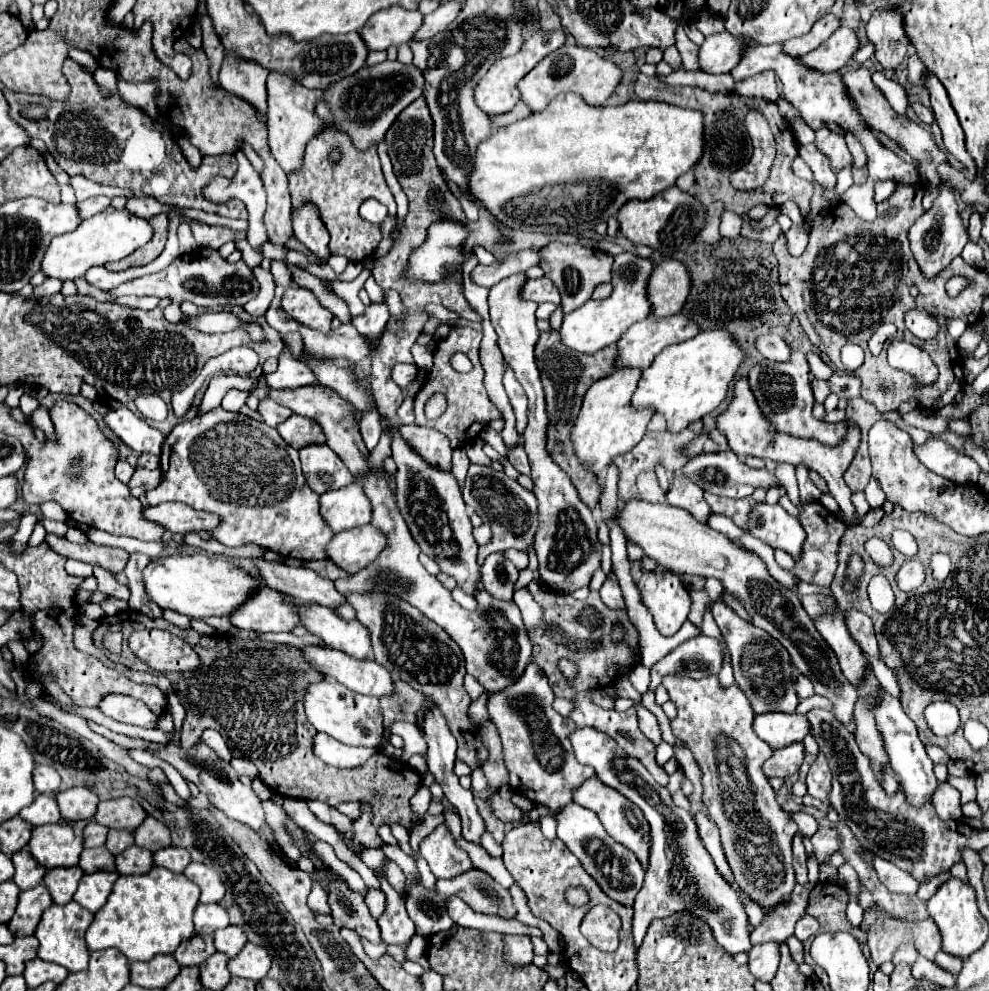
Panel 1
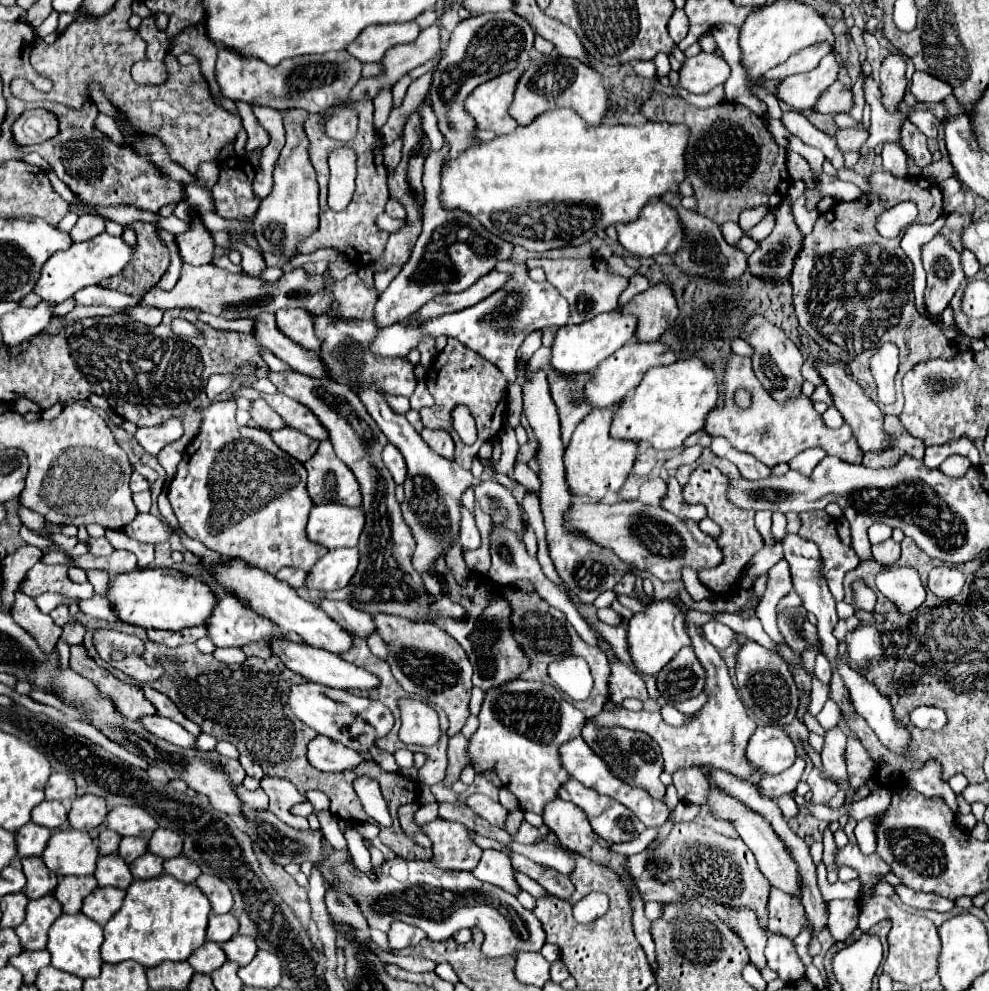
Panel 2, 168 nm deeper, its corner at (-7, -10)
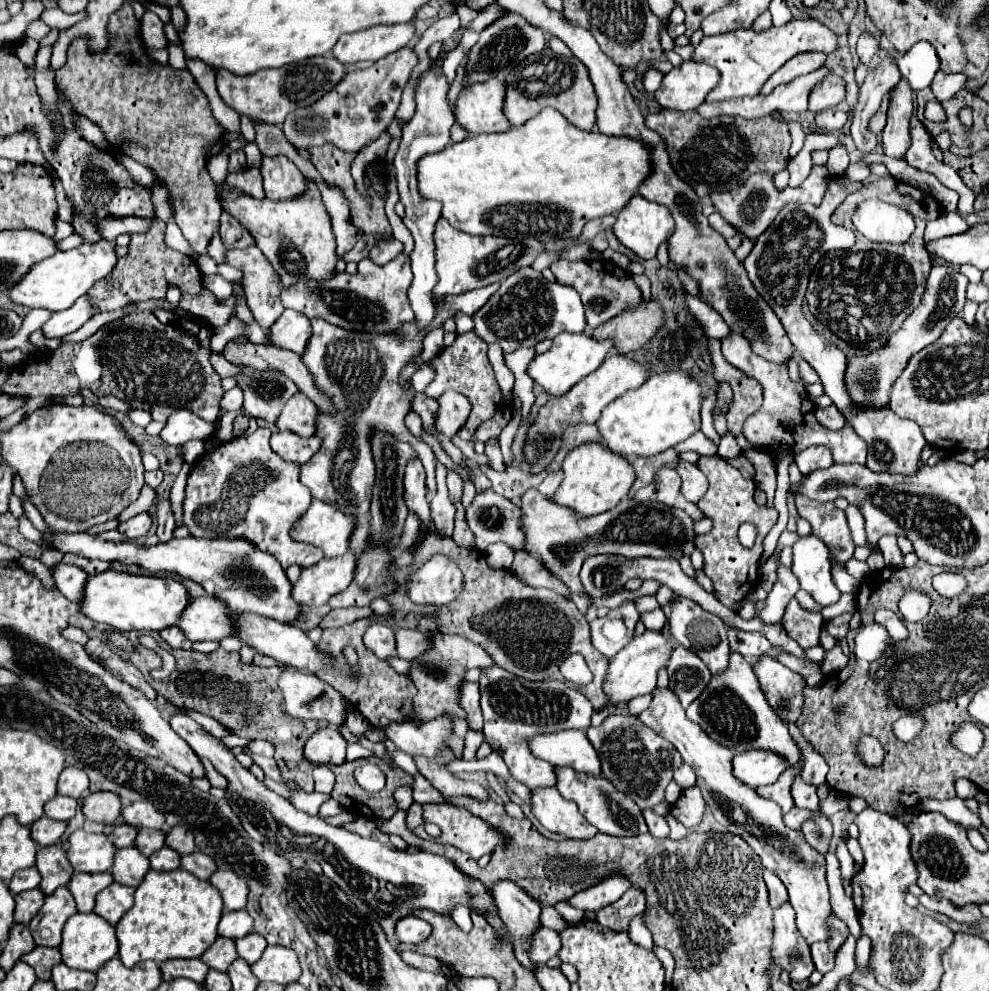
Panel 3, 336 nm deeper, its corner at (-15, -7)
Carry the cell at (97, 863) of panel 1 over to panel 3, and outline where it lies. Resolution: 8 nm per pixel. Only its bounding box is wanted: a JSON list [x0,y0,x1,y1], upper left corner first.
[112,846,150,888]

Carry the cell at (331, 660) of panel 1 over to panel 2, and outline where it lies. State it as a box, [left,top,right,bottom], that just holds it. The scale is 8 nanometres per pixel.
[270,635,380,691]

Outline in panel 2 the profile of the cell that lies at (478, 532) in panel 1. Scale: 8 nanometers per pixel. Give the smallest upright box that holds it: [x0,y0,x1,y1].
[460,507,480,549]

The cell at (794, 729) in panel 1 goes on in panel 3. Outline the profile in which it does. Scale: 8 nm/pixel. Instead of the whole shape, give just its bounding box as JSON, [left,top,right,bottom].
[732,750,788,788]

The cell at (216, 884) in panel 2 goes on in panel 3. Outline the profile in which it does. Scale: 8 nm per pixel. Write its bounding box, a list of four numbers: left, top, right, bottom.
[210,870,248,910]

